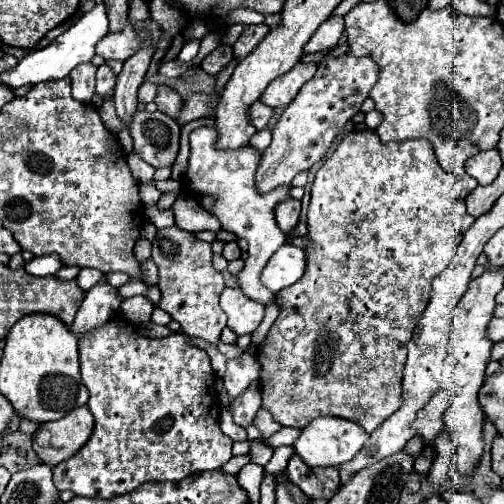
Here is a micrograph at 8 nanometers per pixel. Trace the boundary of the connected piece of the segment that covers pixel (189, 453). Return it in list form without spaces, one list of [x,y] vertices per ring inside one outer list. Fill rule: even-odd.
[[[115,314],[105,324],[79,336],[79,362],[91,394],[87,406],[95,416],[95,430],[73,458],[53,468],[53,482],[59,492],[71,490],[87,498],[113,498],[135,490],[143,482],[177,482],[195,472],[217,470],[233,456],[233,440],[219,428],[221,406],[211,384],[215,380],[211,360],[205,350],[191,346],[183,332],[167,338],[147,338],[137,332],[137,324]]]

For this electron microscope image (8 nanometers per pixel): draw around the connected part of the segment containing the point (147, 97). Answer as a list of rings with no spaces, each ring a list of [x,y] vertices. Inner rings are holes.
[[[143,82],[138,88],[137,98],[145,104],[154,101],[157,94],[157,85],[151,82]]]

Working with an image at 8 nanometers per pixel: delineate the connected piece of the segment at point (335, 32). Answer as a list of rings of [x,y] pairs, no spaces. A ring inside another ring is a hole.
[[[331,16],[329,20],[325,20],[317,32],[311,36],[311,40],[305,44],[305,54],[311,54],[311,52],[321,52],[321,50],[329,50],[333,46],[337,46],[341,34],[343,34],[343,28],[345,28],[345,22],[343,22],[343,16]]]

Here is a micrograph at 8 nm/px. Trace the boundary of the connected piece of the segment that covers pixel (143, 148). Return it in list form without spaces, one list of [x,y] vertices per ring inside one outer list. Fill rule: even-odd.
[[[137,112],[133,118],[133,144],[135,152],[153,168],[173,166],[179,154],[181,126],[175,118],[161,112]]]

